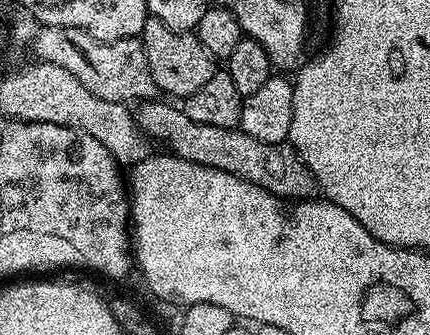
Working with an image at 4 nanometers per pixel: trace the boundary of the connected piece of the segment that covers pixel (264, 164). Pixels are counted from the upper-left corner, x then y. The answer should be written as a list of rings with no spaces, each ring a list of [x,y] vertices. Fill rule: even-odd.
[[[163,98],[144,100],[134,109],[135,121],[148,141],[156,145],[164,144],[167,147],[164,149],[172,156],[180,156],[183,160],[197,162],[213,170],[225,170],[225,174],[253,182],[253,186],[261,186],[261,190],[269,190],[269,194],[279,196],[282,200],[298,202],[316,199],[317,185],[313,174],[290,143],[257,142],[257,138],[239,128],[205,126],[201,122],[193,122],[193,118],[189,118],[182,107],[175,105],[174,108],[166,102],[171,103]]]

